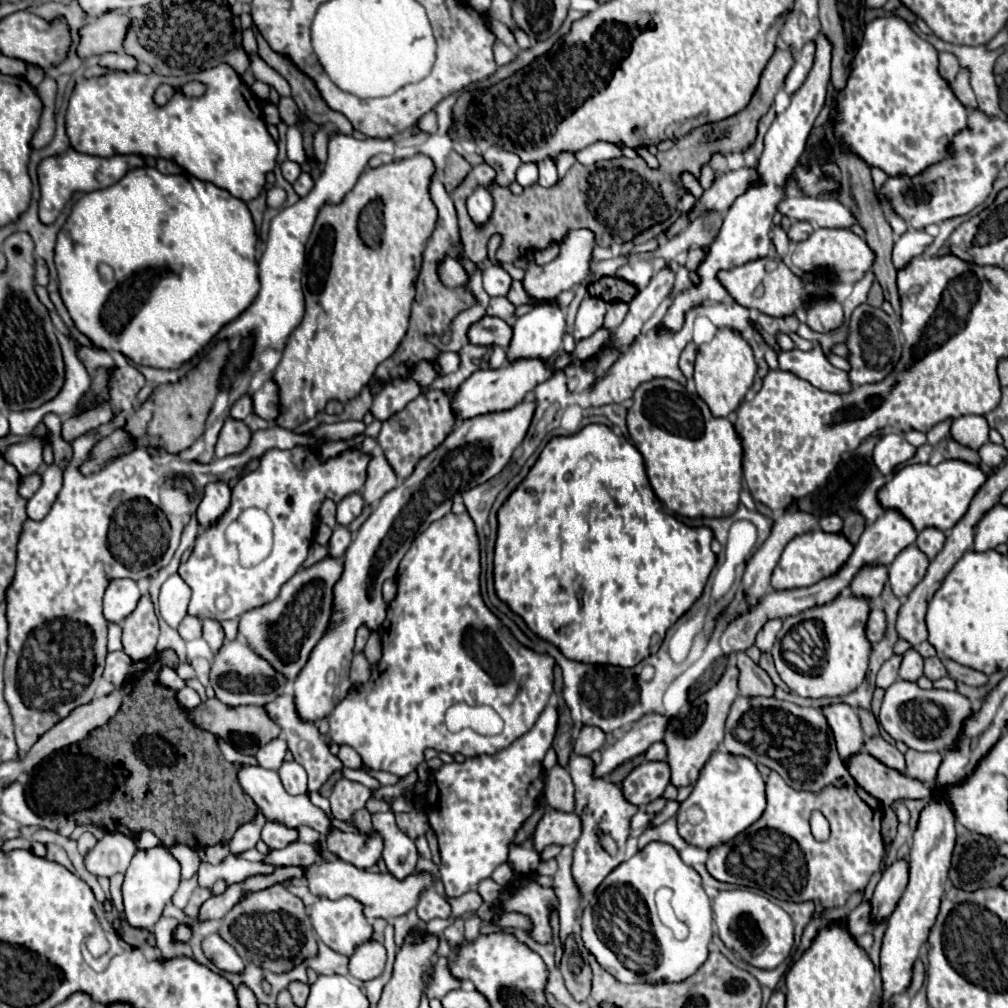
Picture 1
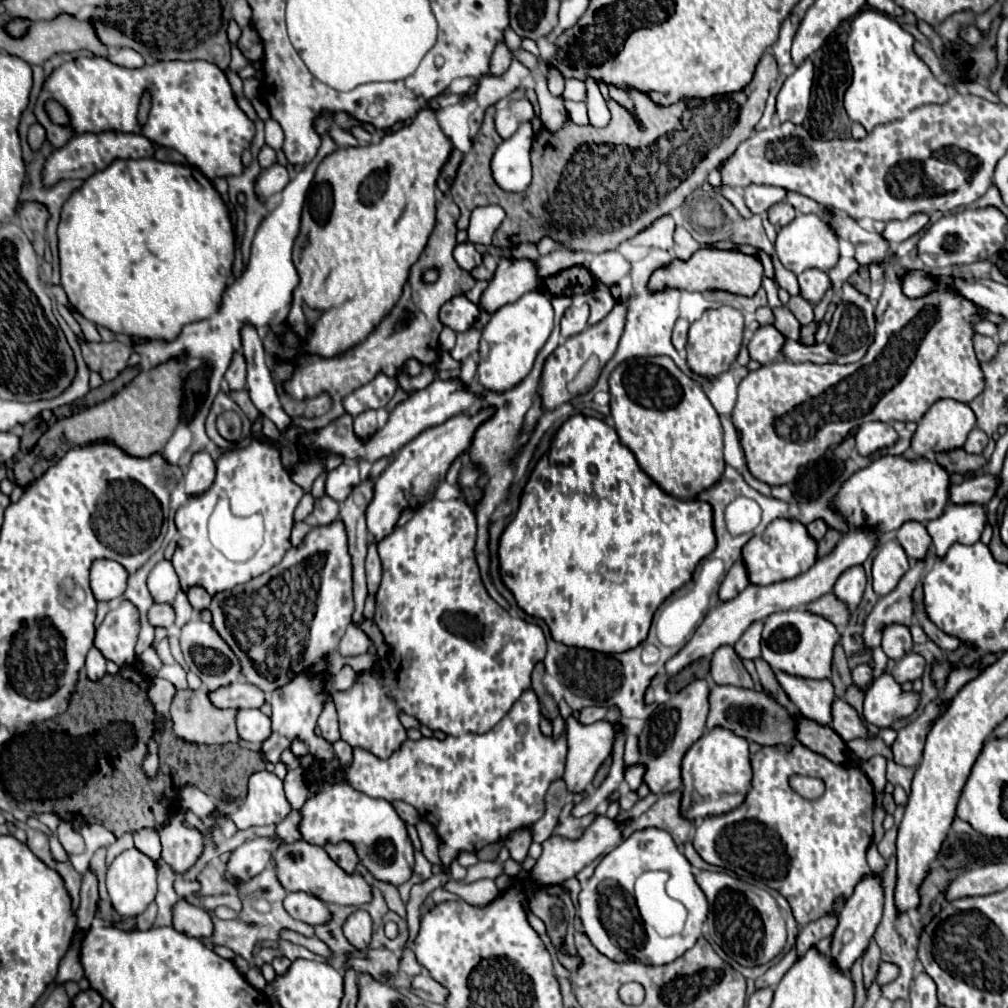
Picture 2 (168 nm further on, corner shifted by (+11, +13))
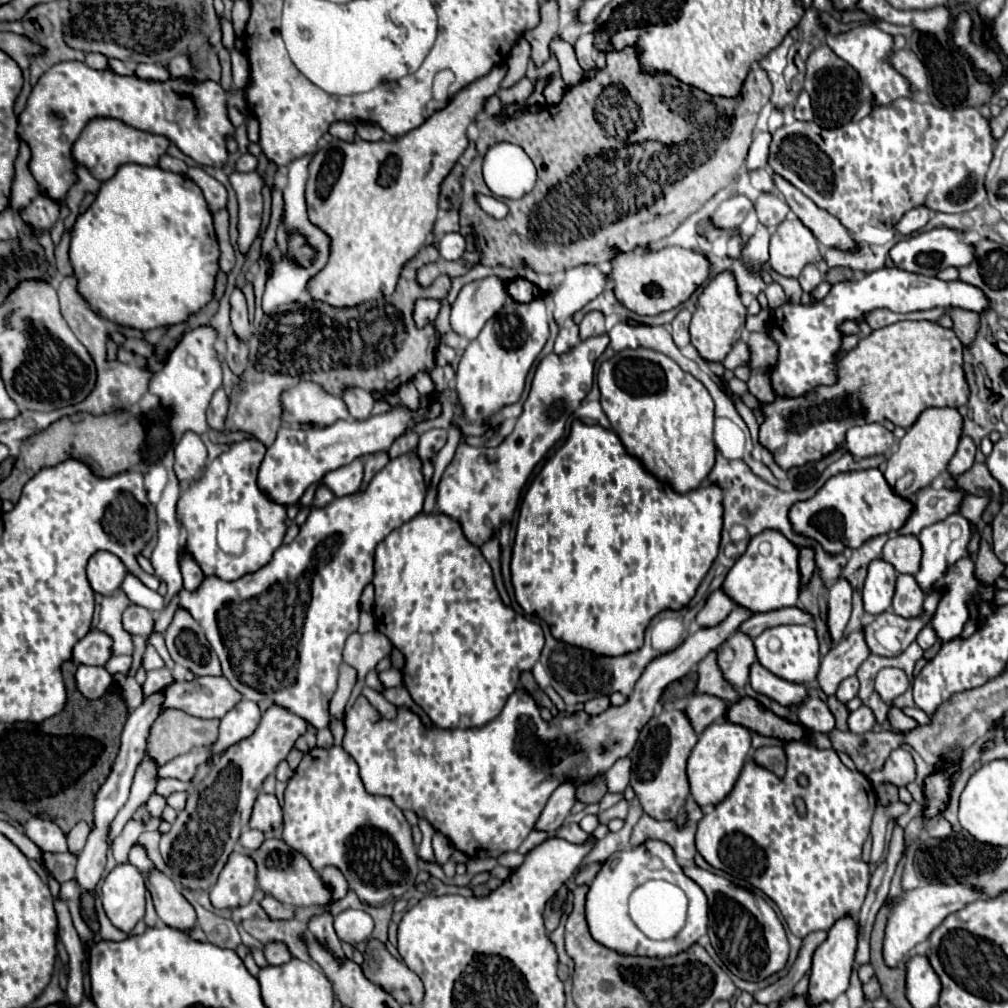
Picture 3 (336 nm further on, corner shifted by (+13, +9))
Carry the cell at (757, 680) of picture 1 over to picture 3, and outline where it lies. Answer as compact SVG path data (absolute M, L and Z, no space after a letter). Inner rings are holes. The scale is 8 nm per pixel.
M711 651L699 663L699 685L697 687L701 693L727 699L727 703L739 703L739 699L741 699L741 693L723 677L723 673L717 665L717 653L715 651Z

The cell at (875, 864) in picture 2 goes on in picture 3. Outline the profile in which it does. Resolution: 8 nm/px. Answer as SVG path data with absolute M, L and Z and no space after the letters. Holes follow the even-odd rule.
M897 827L893 831L893 839L891 839L891 845L889 845L889 855L873 871L867 899L865 899L865 903L859 911L859 947L857 947L857 953L855 953L855 963L859 963L859 965L869 963L869 937L871 937L871 929L873 929L873 923L875 923L875 915L889 895L891 877L895 873L897 861L901 859L901 853L903 853L903 831Z

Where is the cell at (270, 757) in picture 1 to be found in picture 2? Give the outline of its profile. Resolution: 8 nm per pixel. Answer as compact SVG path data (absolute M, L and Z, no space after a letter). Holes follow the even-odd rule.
M237 709L237 733L245 741L261 743L271 735L271 719L259 709Z

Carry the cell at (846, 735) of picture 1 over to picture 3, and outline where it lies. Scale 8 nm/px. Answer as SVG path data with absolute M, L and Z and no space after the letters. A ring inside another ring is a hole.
M757 661L751 665L751 687L757 693L763 693L763 695L771 697L771 699L775 699L777 703L781 703L785 707L799 707L809 695L807 685L779 679L777 675L767 671Z

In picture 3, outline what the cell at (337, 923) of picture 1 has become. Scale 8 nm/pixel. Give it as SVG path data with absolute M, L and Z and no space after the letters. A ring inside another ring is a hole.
M267 895L263 899L263 909L267 911L267 915L271 919L293 919L295 917L295 907L289 907L289 905L283 905L279 903L275 897Z

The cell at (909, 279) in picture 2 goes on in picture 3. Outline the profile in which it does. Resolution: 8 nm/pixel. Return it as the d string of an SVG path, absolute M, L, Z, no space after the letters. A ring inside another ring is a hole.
M899 267L879 269L865 279L835 283L829 295L811 305L785 303L771 313L769 335L779 343L779 363L771 369L773 391L787 395L803 395L817 385L835 383L835 351L839 351L841 331L837 325L845 319L863 319L871 309L887 307L893 313L909 313L933 307L959 307L975 313L989 309L985 293L965 281L941 281L937 277L915 275Z

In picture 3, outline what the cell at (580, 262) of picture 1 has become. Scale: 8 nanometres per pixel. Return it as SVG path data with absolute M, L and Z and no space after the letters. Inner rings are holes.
M487 277L469 283L461 289L457 301L451 305L451 327L467 339L475 339L483 325L507 301L507 281L501 277Z

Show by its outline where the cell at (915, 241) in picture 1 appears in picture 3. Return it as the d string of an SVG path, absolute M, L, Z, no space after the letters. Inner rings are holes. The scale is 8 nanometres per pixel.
M915 207L903 215L903 219L895 225L895 231L901 235L911 235L919 229L923 229L929 221L929 211L927 207Z

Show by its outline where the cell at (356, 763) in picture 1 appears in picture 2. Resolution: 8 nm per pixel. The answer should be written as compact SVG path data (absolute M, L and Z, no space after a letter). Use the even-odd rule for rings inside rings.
M335 519L333 523L325 527L313 527L303 543L297 549L289 549L283 557L283 561L263 575L251 579L249 583L237 585L229 591L221 591L213 595L209 611L213 615L213 627L215 631L225 639L225 643L231 647L231 651L241 659L241 675L247 683L253 683L263 693L271 693L277 687L283 687L299 673L311 673L311 675L323 675L323 693L327 695L323 703L321 717L317 721L323 737L329 743L335 743L339 739L339 727L337 727L337 711L333 705L333 677L327 673L329 669L329 653L337 651L341 637L345 635L347 625L351 623L355 603L353 603L353 565L349 555L349 541L347 531L341 519Z

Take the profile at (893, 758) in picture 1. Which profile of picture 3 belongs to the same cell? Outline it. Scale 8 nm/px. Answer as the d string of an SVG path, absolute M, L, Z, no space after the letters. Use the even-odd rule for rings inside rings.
M809 695L801 707L797 707L801 723L817 733L831 733L835 729L835 717L827 703L817 695Z

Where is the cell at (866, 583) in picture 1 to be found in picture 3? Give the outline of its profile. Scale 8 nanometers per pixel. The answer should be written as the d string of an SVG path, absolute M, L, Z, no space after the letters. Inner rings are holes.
M839 577L831 589L829 589L829 617L827 625L833 637L833 643L839 643L843 637L843 631L847 627L849 615L851 615L851 597L853 597L853 587L845 577Z

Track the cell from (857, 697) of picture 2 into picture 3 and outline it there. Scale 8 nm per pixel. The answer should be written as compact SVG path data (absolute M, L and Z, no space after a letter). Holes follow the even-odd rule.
M831 695L827 699L827 705L831 707L831 713L835 715L835 721L837 721L837 729L839 731L845 731L847 729L847 719L849 719L849 709L845 703L841 703L835 695Z

